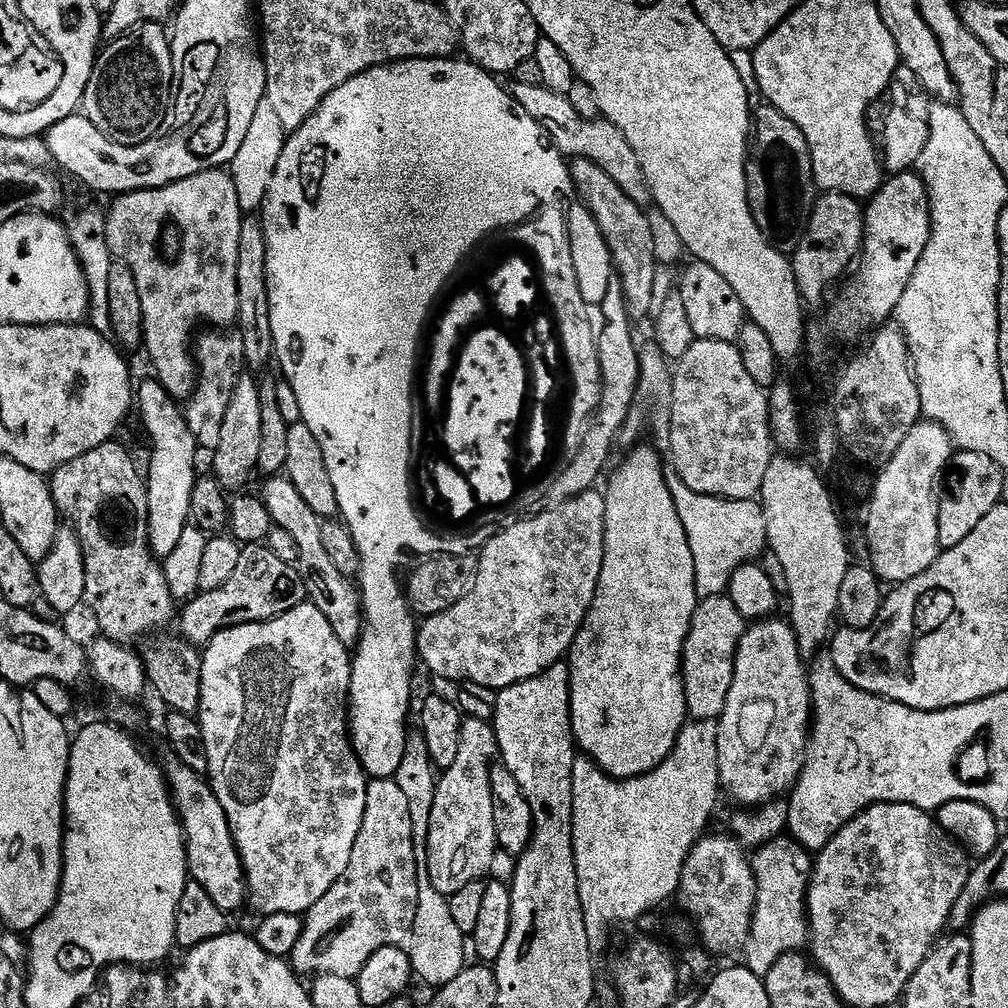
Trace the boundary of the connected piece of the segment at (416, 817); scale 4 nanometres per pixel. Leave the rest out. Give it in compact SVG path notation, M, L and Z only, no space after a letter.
M419 730L409 731L407 738L404 739L402 764L398 766L394 779L396 785L402 789L402 795L405 796L406 802L410 802L412 841L416 847L416 873L421 885L418 890L418 906L410 929L412 970L419 979L421 976L426 983L443 986L454 978L458 978L460 971L466 967L466 960L464 960L466 934L462 930L458 930L458 926L454 926L454 918L450 918L448 897L444 893L434 890L434 886L428 883L426 850L428 849L428 831L430 830L430 810L434 806L438 776L434 771L430 754L426 750L424 735Z

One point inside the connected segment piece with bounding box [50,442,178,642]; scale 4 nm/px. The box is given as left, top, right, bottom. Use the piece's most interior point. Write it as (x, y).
(105, 502)

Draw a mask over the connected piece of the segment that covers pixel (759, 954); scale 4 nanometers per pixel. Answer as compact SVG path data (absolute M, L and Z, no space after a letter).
M789 836L776 837L758 847L750 859L755 878L755 908L751 934L742 956L746 958L745 967L763 978L768 976L778 958L788 952L801 951L809 943L807 895L814 860L811 853Z

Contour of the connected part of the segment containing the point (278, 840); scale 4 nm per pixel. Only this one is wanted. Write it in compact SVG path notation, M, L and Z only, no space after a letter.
M305 602L294 606L294 610L286 610L286 614L275 616L273 620L263 620L257 624L239 624L233 628L223 628L203 649L200 665L202 666L202 690L200 691L198 721L201 728L202 742L205 744L206 758L208 759L206 776L211 783L213 794L218 798L218 802L222 802L222 810L226 810L226 822L230 822L230 834L236 843L240 861L244 867L244 877L248 883L247 903L250 908L252 904L253 910L260 912L261 917L272 914L294 914L296 916L307 914L314 906L314 902L318 902L318 898L322 898L322 894L326 894L326 890L330 890L330 886L334 886L334 882L338 882L338 878L342 878L342 874L346 874L346 866L350 863L350 854L354 850L358 830L362 830L362 818L366 814L366 790L368 789L369 777L365 776L360 759L356 757L356 752L352 748L350 729L348 727L348 691L350 690L350 678L352 677L352 656L350 655L349 645L338 642L338 634L334 634L334 630L330 627L330 622L326 622L326 618L322 615L322 610L318 610L318 606Z

